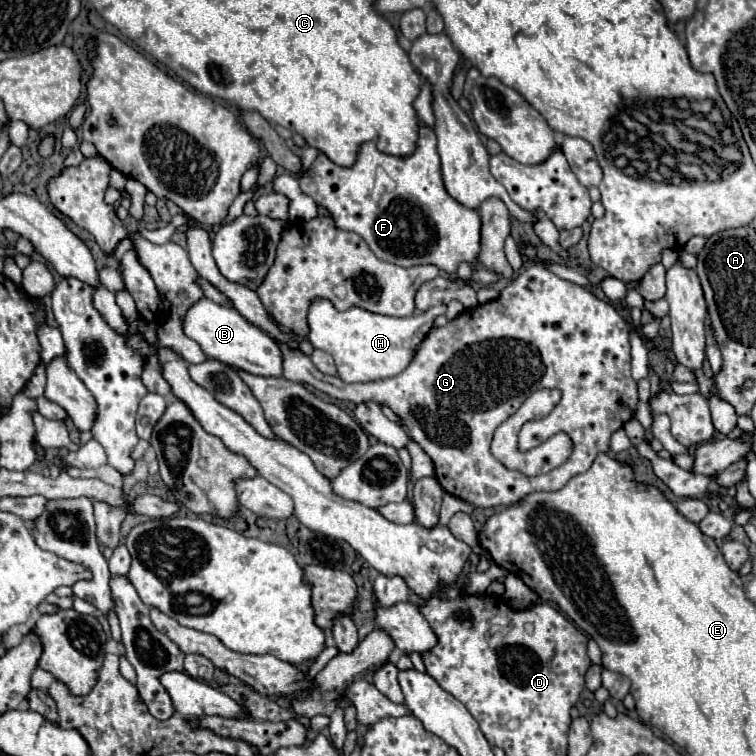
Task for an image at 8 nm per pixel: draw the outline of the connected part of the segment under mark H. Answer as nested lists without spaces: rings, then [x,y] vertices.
[[[314,298],[308,308],[308,336],[306,340],[334,358],[338,376],[344,382],[372,382],[380,378],[392,378],[400,374],[408,362],[412,362],[412,350],[430,332],[436,316],[444,314],[446,306],[432,306],[426,312],[412,314],[408,318],[392,318],[368,312],[360,306],[350,306],[338,312],[326,298]]]

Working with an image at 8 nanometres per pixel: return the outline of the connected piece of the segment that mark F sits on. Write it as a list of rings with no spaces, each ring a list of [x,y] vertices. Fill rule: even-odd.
[[[420,124],[416,150],[410,156],[390,156],[380,152],[374,146],[374,142],[364,142],[360,144],[354,166],[342,168],[320,152],[312,168],[300,178],[300,188],[304,194],[312,196],[318,202],[318,206],[324,206],[330,212],[332,220],[340,230],[352,230],[360,234],[380,260],[392,262],[396,266],[434,264],[440,270],[446,270],[448,274],[456,274],[456,268],[462,260],[474,264],[476,254],[480,252],[480,216],[478,212],[462,206],[446,192],[442,182],[440,156],[436,152],[436,134],[432,134],[432,128],[426,124]],[[378,166],[382,166],[386,174],[396,182],[396,190],[384,190],[380,194],[380,200],[374,200],[372,190],[374,190],[374,176]]]

